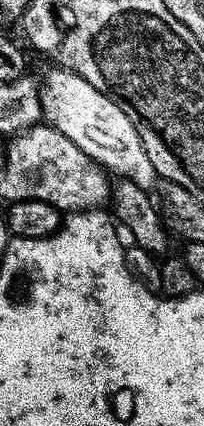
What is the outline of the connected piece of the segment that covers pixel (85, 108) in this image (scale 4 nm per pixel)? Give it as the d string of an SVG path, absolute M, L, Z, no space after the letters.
M59 66L52 68L46 76L46 88L44 84L40 90L43 119L64 134L68 140L72 140L86 156L102 168L110 171L113 175L134 181L143 189L153 189L154 182L157 183L158 180L156 171L153 163L150 162L149 155L146 154L145 148L142 146L141 138L138 137L134 124L130 118L127 118L126 112L117 103L114 103L108 95L102 94L96 87L91 86L90 82L82 78L77 72Z

